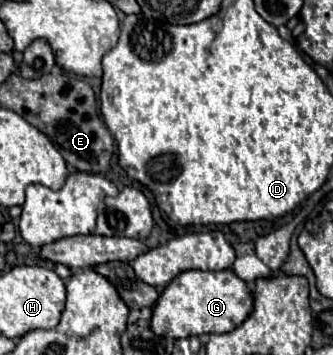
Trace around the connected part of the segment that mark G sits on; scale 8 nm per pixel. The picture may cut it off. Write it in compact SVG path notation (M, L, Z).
M232 269L226 271L184 271L174 277L158 297L150 329L160 337L184 339L202 333L228 333L238 327L252 307L248 285L238 279Z

